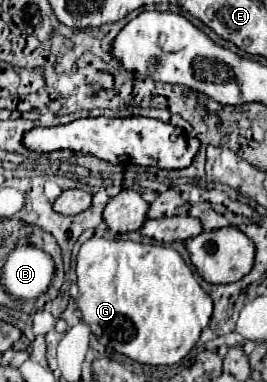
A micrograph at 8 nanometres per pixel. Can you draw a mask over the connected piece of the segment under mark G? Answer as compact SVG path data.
M89 238L81 244L77 254L77 286L79 300L77 306L83 314L83 322L91 328L97 340L113 350L151 366L174 365L189 354L197 344L201 330L209 324L213 302L211 296L199 286L195 274L179 256L177 250L169 246L141 244L131 240L105 240Z

